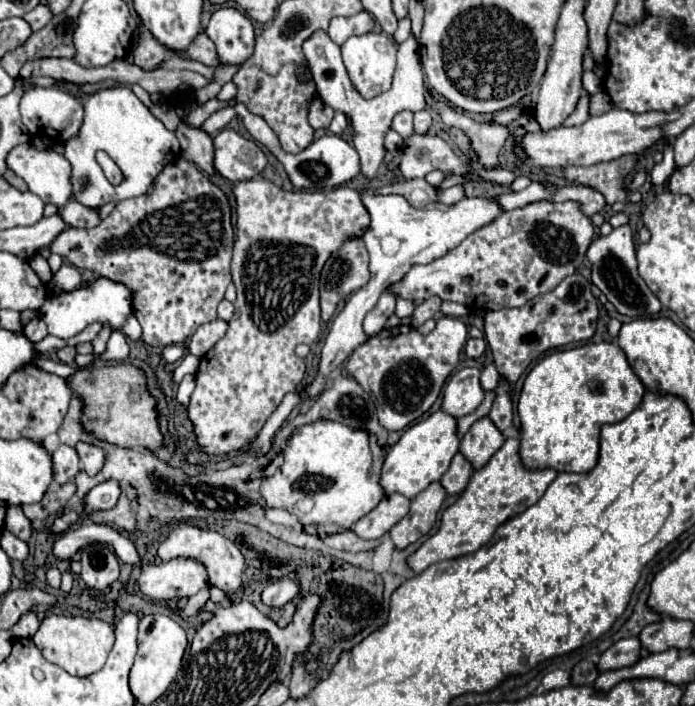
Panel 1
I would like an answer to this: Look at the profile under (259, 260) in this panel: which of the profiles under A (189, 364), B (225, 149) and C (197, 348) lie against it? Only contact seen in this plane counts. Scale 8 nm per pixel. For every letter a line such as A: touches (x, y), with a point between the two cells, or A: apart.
A: touches (198, 365)
B: touches (246, 180)
C: touches (216, 341)

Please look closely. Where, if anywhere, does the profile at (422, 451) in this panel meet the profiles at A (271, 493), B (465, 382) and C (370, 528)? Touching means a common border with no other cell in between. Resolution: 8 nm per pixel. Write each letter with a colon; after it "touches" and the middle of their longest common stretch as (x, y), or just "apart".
A: touches (380, 477)
B: touches (448, 414)
C: touches (399, 494)

